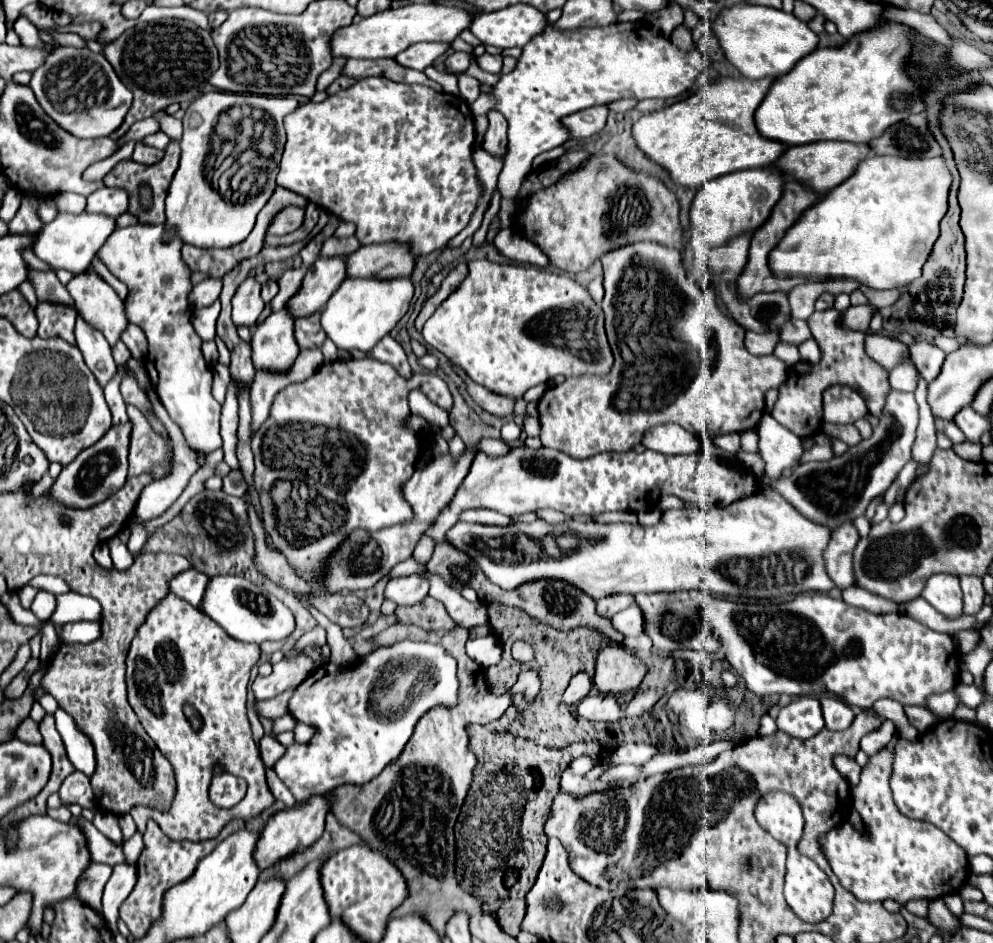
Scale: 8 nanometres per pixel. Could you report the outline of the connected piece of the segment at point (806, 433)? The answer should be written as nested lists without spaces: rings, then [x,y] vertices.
[[[838,310],[814,312],[810,318],[810,328],[814,340],[822,348],[822,360],[818,364],[798,362],[788,370],[788,378],[780,384],[780,396],[774,404],[772,417],[794,432],[801,439],[816,436],[822,426],[822,392],[832,384],[852,384],[852,388],[866,400],[872,416],[880,416],[890,392],[888,372],[878,362],[874,362],[864,350],[864,332],[842,332],[838,328]]]

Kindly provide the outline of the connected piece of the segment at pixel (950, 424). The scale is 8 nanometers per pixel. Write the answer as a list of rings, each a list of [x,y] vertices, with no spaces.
[[[934,418],[934,424],[936,424],[936,432],[944,432],[954,444],[958,442],[964,442],[964,434],[960,432],[960,428],[954,424],[954,420],[944,420],[944,418]]]

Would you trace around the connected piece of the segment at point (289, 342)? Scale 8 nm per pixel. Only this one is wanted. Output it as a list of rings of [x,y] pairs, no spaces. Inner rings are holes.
[[[286,310],[272,312],[252,332],[252,362],[256,370],[266,372],[290,372],[298,348],[292,336],[294,320]]]

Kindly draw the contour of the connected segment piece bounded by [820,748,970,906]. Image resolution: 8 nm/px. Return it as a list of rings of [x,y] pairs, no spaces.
[[[884,748],[874,754],[868,766],[862,768],[860,784],[850,790],[852,806],[862,816],[866,834],[844,822],[834,826],[830,832],[820,834],[820,850],[840,884],[864,902],[882,902],[892,898],[904,906],[908,900],[932,900],[948,892],[958,892],[970,874],[966,854],[934,824],[908,818],[896,808],[892,792],[888,790],[892,760],[894,750]]]

